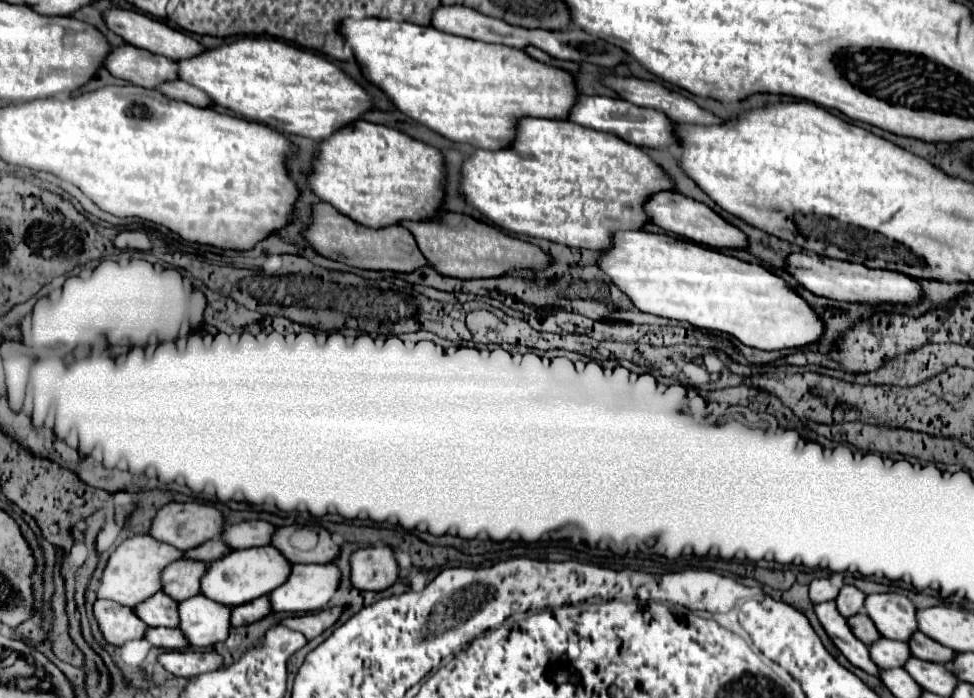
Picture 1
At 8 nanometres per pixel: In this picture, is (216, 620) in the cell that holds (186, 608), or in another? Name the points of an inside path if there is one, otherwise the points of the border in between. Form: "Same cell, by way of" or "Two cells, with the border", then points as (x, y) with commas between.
Same cell, by way of (202, 609)

